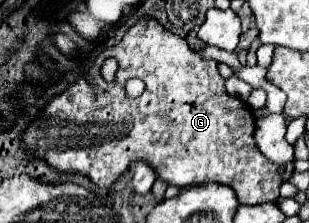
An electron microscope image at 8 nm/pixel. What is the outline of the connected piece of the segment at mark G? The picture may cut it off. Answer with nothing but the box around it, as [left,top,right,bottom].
[24,20,284,204]

